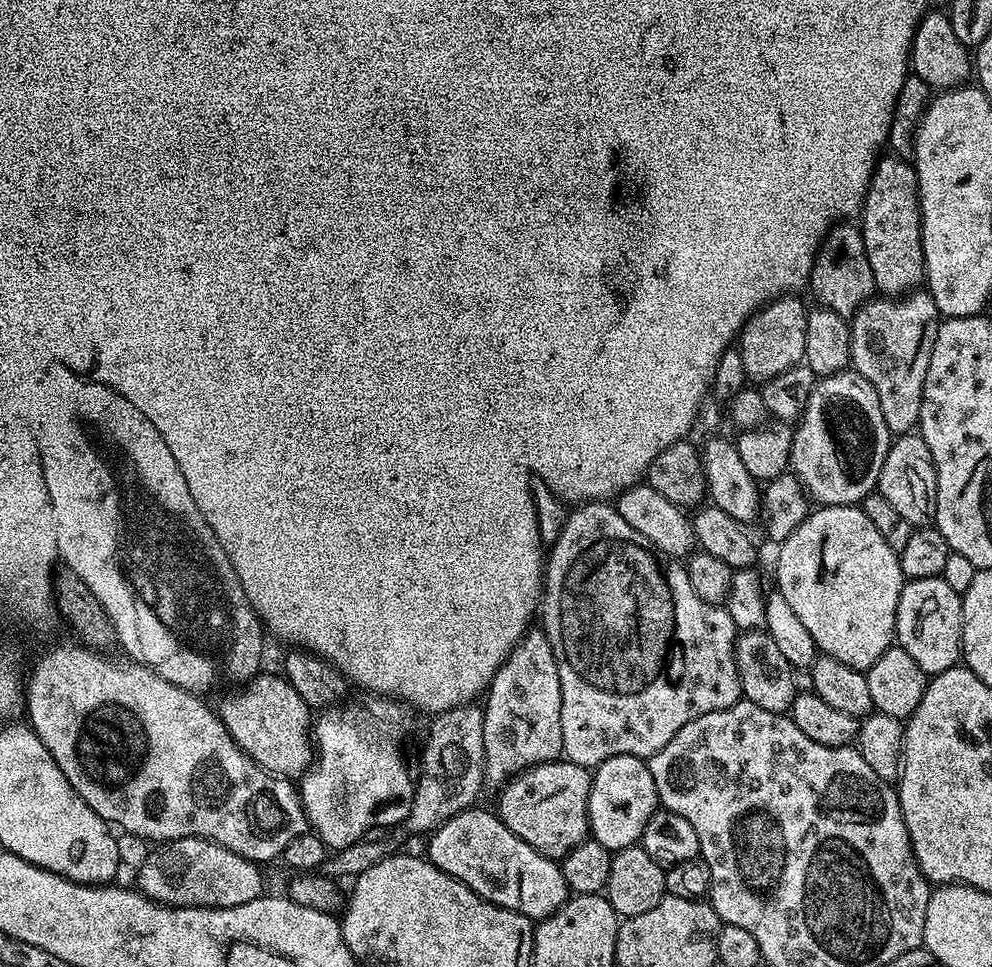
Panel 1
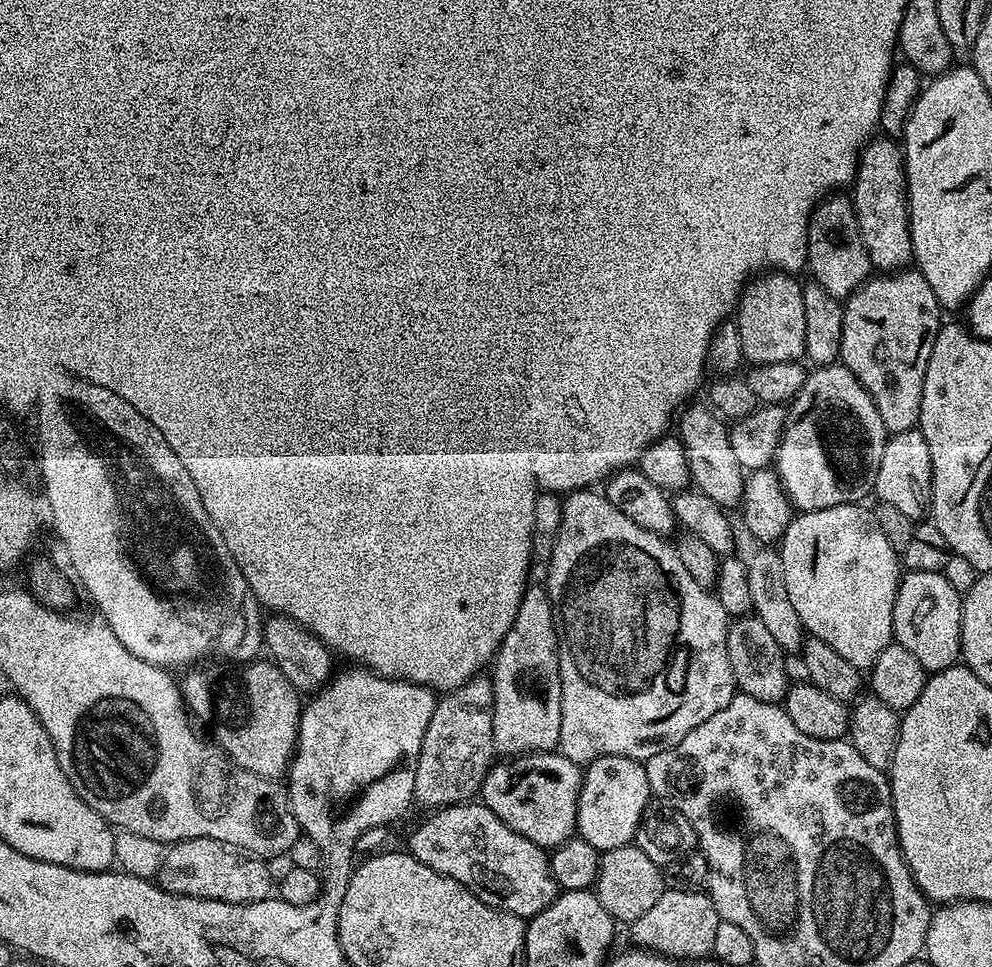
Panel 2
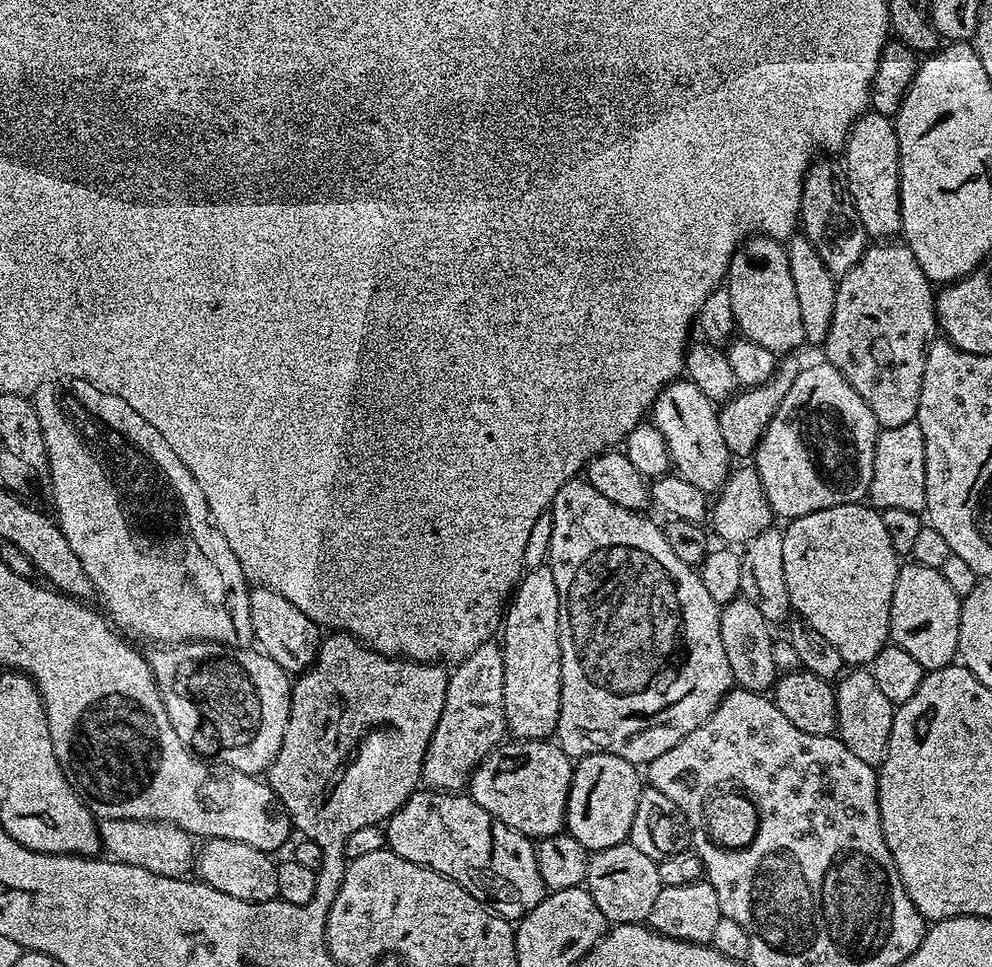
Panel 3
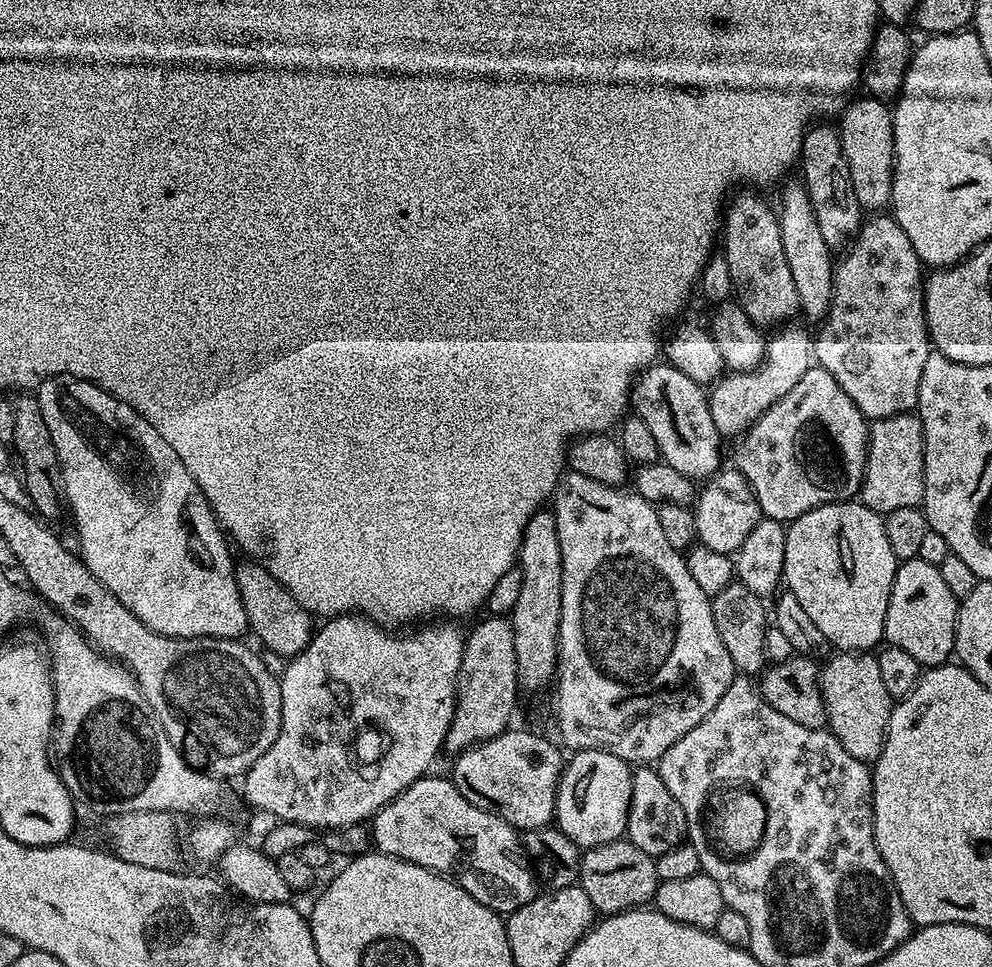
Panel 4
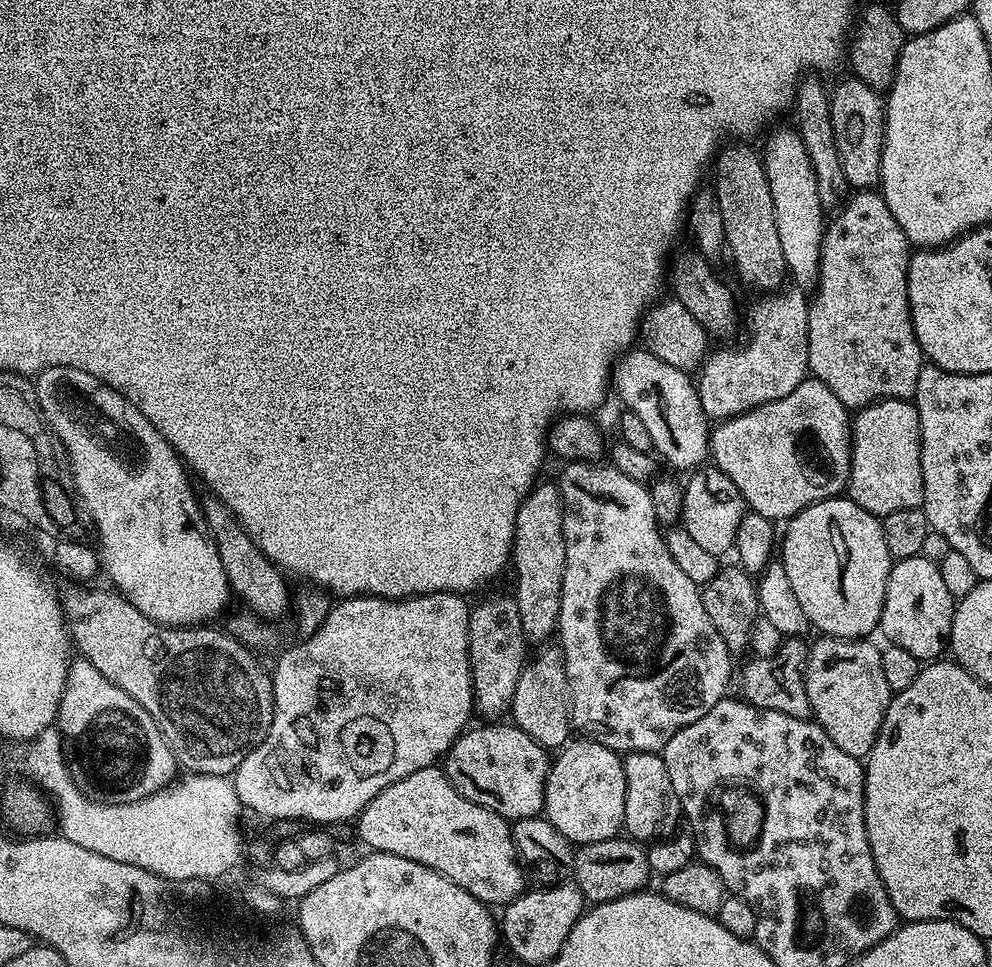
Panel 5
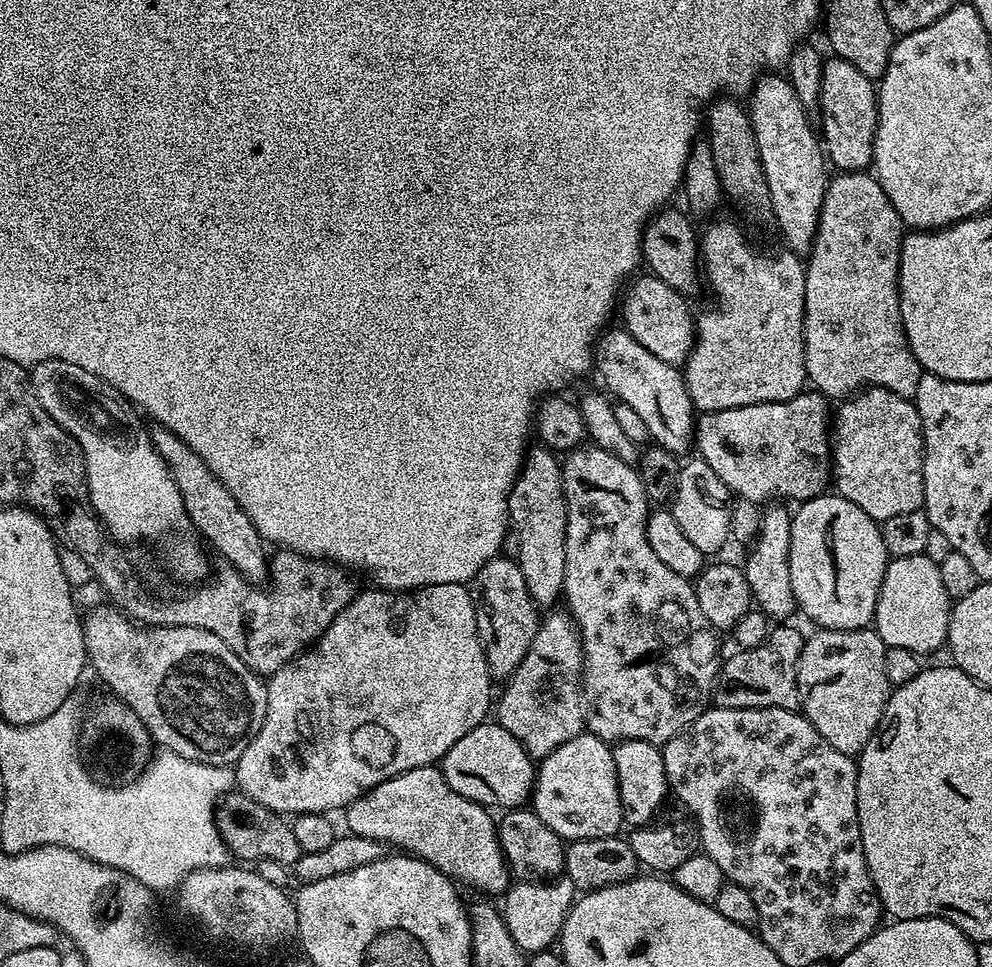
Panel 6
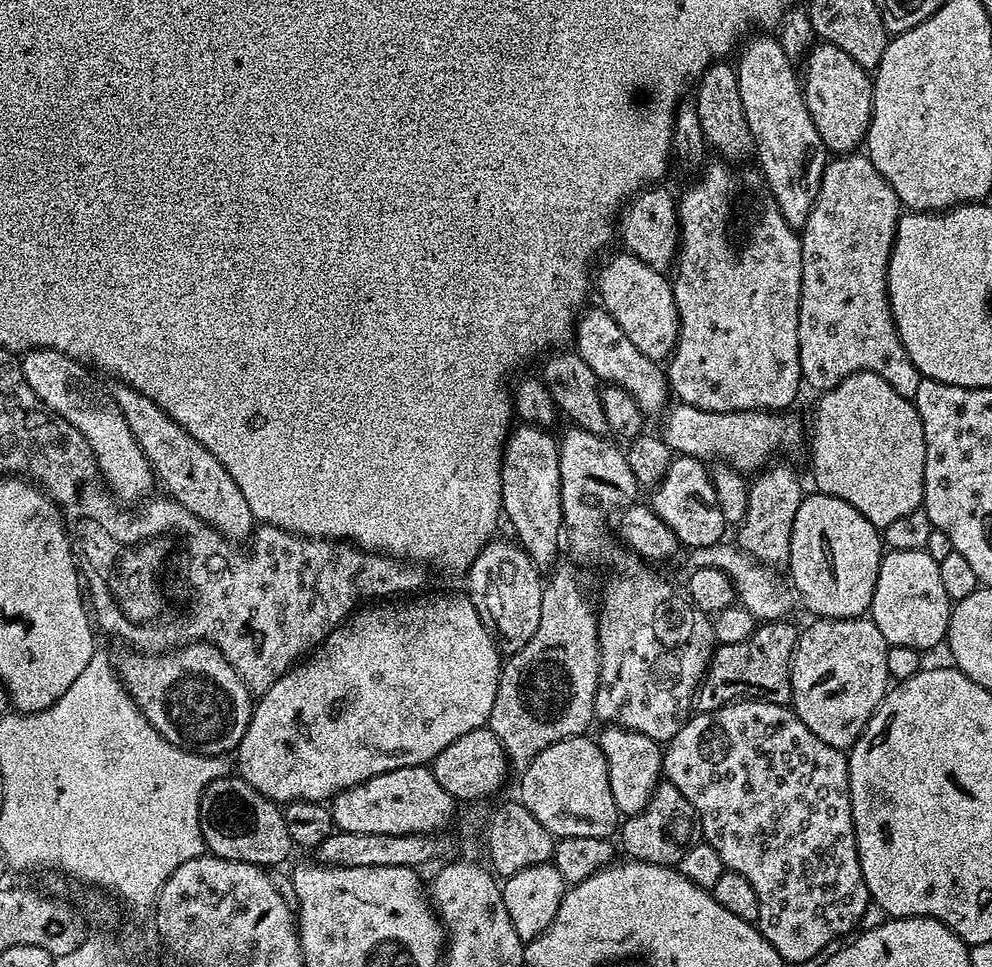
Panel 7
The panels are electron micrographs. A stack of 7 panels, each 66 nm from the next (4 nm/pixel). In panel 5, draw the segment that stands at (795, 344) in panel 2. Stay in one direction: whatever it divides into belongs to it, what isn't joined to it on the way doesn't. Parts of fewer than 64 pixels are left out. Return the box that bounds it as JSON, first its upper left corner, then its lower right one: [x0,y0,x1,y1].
[712,142,787,292]

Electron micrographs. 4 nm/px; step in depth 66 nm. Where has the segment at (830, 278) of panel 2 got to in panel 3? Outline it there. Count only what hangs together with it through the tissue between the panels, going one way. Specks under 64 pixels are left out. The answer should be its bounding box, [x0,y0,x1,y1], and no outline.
[799,158,870,278]

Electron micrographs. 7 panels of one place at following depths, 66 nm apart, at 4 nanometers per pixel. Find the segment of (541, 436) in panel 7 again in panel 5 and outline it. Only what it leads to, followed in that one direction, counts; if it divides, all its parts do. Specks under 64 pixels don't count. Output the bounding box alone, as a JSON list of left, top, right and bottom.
[511,483,566,641]

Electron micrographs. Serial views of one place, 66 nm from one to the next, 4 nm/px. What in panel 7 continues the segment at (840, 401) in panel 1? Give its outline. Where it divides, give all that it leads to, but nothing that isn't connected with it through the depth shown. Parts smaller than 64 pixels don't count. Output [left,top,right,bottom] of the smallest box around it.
[662,403,806,474]

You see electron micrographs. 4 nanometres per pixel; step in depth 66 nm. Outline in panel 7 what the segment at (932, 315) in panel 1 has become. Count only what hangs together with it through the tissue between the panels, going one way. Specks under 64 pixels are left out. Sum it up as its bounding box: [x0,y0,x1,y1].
[798,154,921,398]

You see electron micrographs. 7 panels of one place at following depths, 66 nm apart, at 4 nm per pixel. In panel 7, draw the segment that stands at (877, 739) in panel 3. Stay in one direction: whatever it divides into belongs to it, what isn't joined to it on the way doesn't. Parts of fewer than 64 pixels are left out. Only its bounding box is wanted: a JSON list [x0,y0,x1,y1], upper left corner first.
[790,618,890,750]

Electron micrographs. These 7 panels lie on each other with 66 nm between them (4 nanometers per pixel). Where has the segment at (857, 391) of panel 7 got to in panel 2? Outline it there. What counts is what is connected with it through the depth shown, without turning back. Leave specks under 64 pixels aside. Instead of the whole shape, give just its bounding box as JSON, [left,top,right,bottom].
[874,430,932,522]

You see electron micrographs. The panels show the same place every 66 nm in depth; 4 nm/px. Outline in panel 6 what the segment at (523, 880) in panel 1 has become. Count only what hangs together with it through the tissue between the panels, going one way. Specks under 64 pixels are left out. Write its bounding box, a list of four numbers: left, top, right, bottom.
[346,767,510,894]

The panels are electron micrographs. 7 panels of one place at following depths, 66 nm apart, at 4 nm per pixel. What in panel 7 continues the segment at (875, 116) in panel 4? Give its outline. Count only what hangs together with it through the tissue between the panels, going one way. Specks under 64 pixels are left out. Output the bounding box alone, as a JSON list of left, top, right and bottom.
[802,42,872,154]

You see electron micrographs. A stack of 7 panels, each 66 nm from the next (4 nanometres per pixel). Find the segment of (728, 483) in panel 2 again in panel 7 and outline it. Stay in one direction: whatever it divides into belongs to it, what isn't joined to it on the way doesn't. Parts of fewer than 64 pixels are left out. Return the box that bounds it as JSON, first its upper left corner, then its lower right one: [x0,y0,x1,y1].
[574,307,670,414]

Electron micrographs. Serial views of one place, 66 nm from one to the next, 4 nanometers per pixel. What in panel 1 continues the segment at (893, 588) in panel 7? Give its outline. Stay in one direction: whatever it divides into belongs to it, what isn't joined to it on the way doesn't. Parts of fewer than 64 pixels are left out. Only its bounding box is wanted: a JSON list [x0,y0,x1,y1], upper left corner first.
[895,576,966,678]

